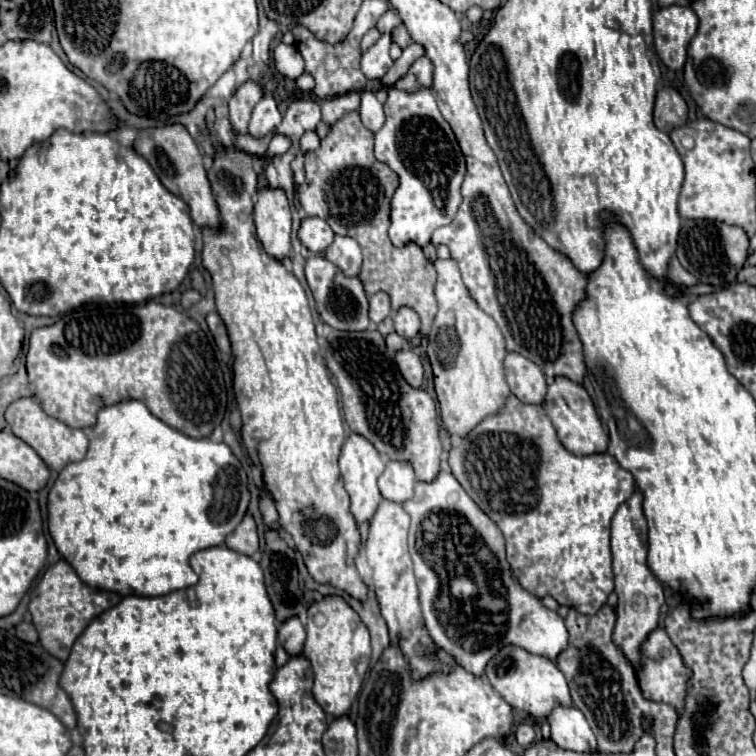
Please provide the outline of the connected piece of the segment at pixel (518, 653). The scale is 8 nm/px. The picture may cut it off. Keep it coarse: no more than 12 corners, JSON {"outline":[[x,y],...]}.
{"outline":[[501,648],[487,678],[509,706],[547,718],[573,706],[557,664]]}

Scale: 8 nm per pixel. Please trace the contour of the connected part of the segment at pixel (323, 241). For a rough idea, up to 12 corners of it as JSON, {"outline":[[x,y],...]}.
{"outline":[[305,218],[297,232],[303,246],[323,254],[333,230],[323,218]]}

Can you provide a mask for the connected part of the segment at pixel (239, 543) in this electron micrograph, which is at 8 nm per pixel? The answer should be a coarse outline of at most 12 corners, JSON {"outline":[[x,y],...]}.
{"outline":[[251,514],[229,534],[225,546],[253,556],[259,550],[257,524]]}

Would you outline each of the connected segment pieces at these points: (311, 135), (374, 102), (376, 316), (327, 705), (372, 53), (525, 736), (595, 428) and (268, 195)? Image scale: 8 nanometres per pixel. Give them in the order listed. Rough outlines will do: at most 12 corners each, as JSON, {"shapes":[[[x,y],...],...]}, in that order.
{"shapes":[[[315,130],[301,136],[301,152],[317,150],[319,136]],[[361,92],[361,122],[377,132],[383,122],[383,104],[373,92]],[[385,292],[369,298],[369,318],[379,324],[391,314]],[[341,596],[309,606],[303,656],[313,698],[345,716],[371,658],[369,630]],[[391,36],[381,38],[361,56],[367,78],[383,78],[393,66]],[[519,724],[515,736],[521,746],[535,740],[531,724]],[[557,376],[545,412],[573,454],[607,452],[587,390]],[[259,188],[253,216],[263,248],[291,256],[285,192]]]}

